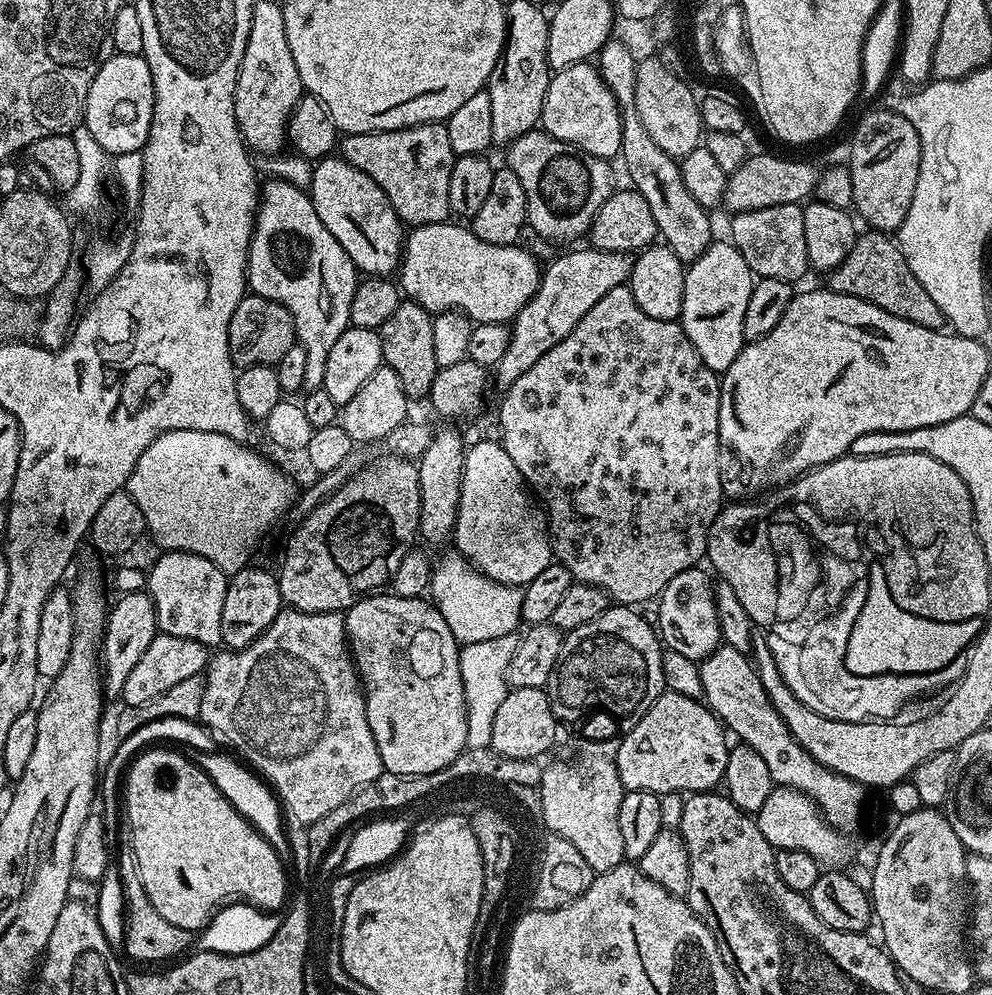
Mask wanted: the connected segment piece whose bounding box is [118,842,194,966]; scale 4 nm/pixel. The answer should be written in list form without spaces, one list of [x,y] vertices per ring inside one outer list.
[[[131,842],[121,843],[118,854],[120,854],[120,884],[124,887],[124,900],[128,903],[128,925],[124,928],[124,948],[128,951],[129,958],[141,960],[144,963],[141,965],[144,966],[156,966],[159,965],[156,964],[159,960],[172,962],[183,957],[193,947],[191,946],[194,944],[193,933],[182,930],[182,926],[174,926],[174,922],[162,918],[162,914],[154,910],[150,898],[146,898],[146,890],[142,890],[142,882],[136,869],[134,846]]]

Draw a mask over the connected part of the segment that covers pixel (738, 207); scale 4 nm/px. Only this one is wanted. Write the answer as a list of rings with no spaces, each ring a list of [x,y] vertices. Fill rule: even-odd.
[[[768,152],[761,156],[752,154],[729,175],[722,204],[732,214],[762,210],[763,207],[800,204],[815,193],[820,177],[818,168],[816,170],[814,165],[804,160],[787,160],[784,156],[771,156]]]

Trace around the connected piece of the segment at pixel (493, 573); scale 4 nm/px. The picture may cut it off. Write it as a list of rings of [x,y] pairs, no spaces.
[[[495,439],[493,440],[480,440],[473,448],[471,445],[464,453],[464,473],[462,474],[462,482],[460,483],[460,510],[456,514],[456,527],[454,529],[454,544],[456,540],[455,551],[463,556],[473,568],[483,573],[484,576],[489,576],[491,580],[499,584],[523,586],[534,582],[534,578],[538,578],[538,574],[542,574],[542,570],[546,570],[546,566],[554,563],[552,537],[548,534],[548,521],[545,513],[542,511],[541,505],[534,499],[529,485],[524,483],[524,475],[518,470],[518,466],[514,466],[514,458],[510,458],[510,454],[506,454],[503,443],[497,442]]]

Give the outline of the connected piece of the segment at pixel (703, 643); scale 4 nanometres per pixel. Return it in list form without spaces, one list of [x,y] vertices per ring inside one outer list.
[[[697,566],[682,570],[682,574],[674,574],[674,578],[670,578],[670,582],[661,590],[658,597],[658,605],[660,604],[658,635],[663,647],[669,652],[683,654],[686,658],[697,662],[714,654],[714,650],[722,644],[716,599],[712,593],[714,580],[711,580],[702,569],[703,567]]]

